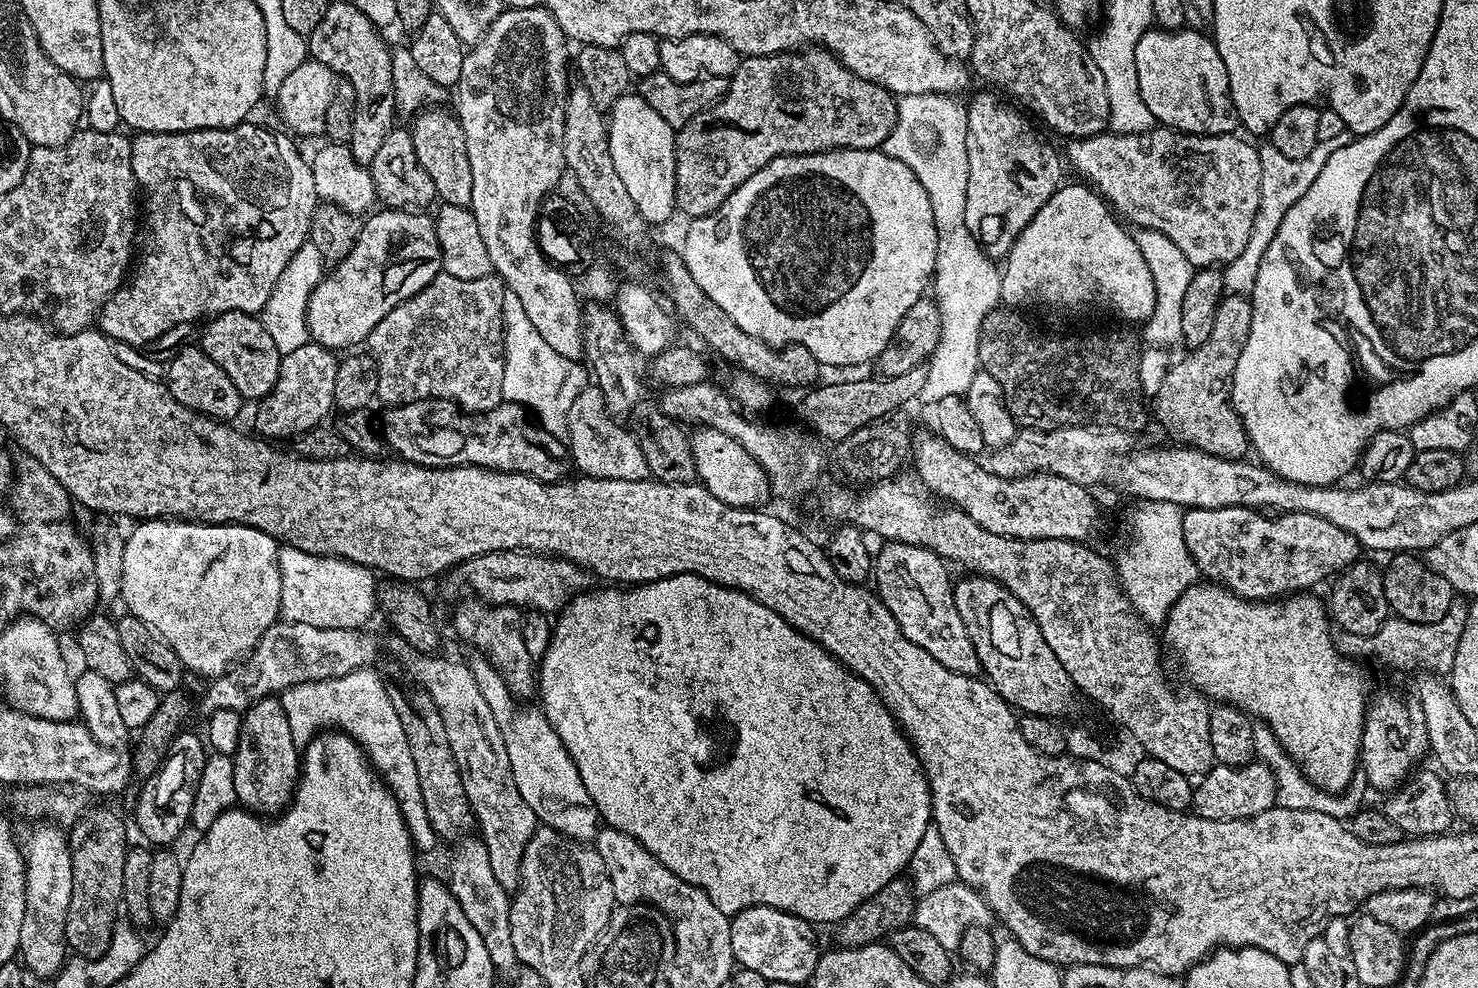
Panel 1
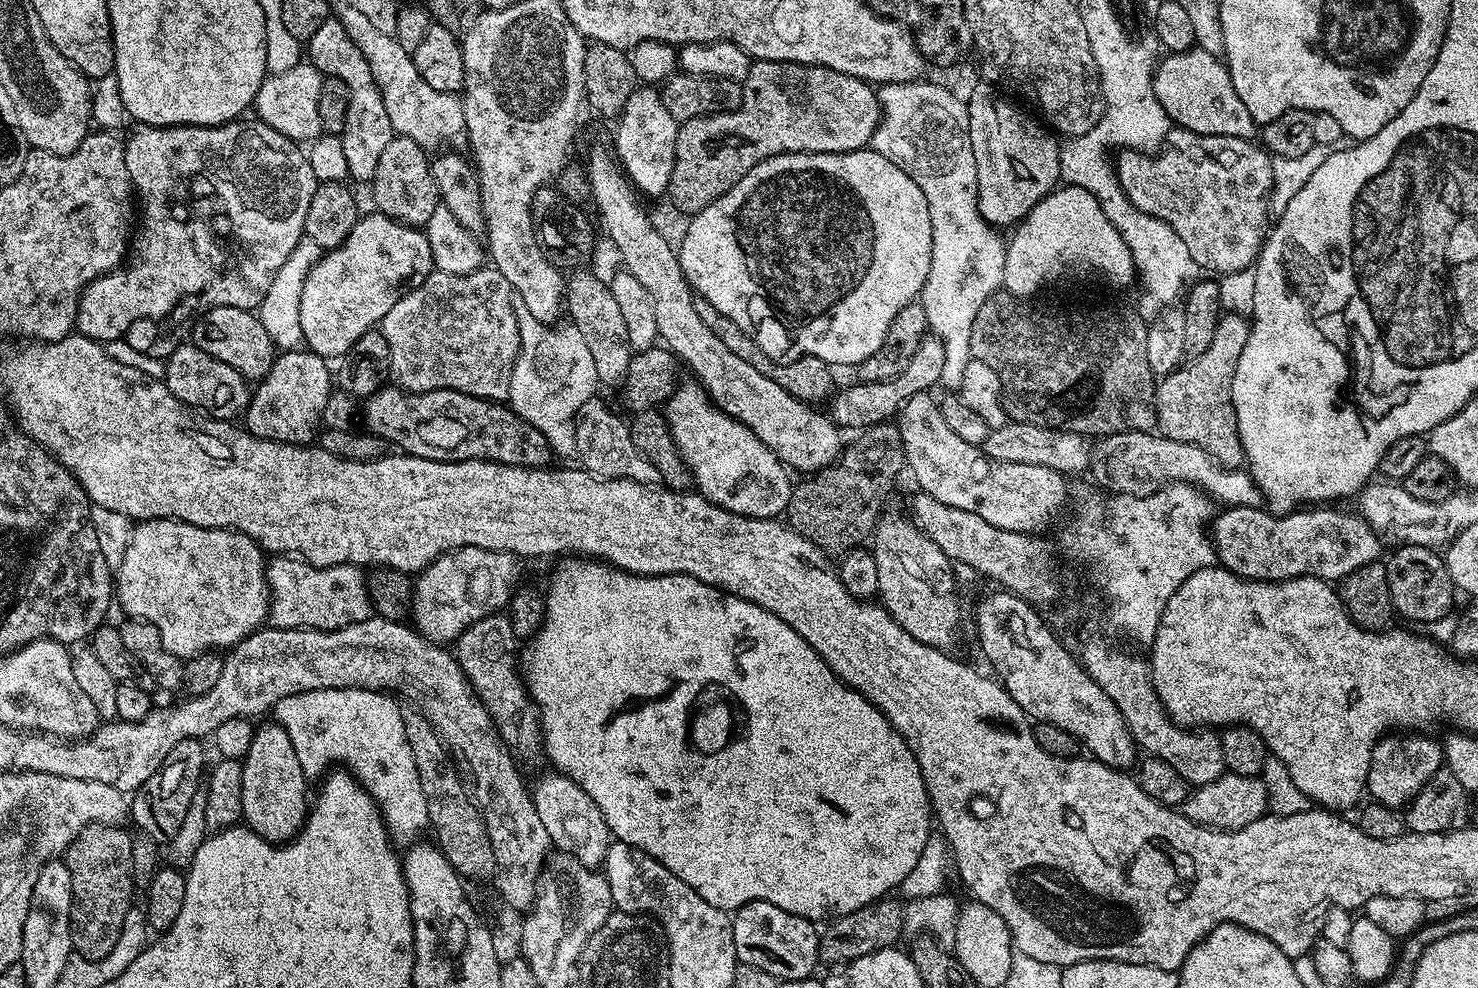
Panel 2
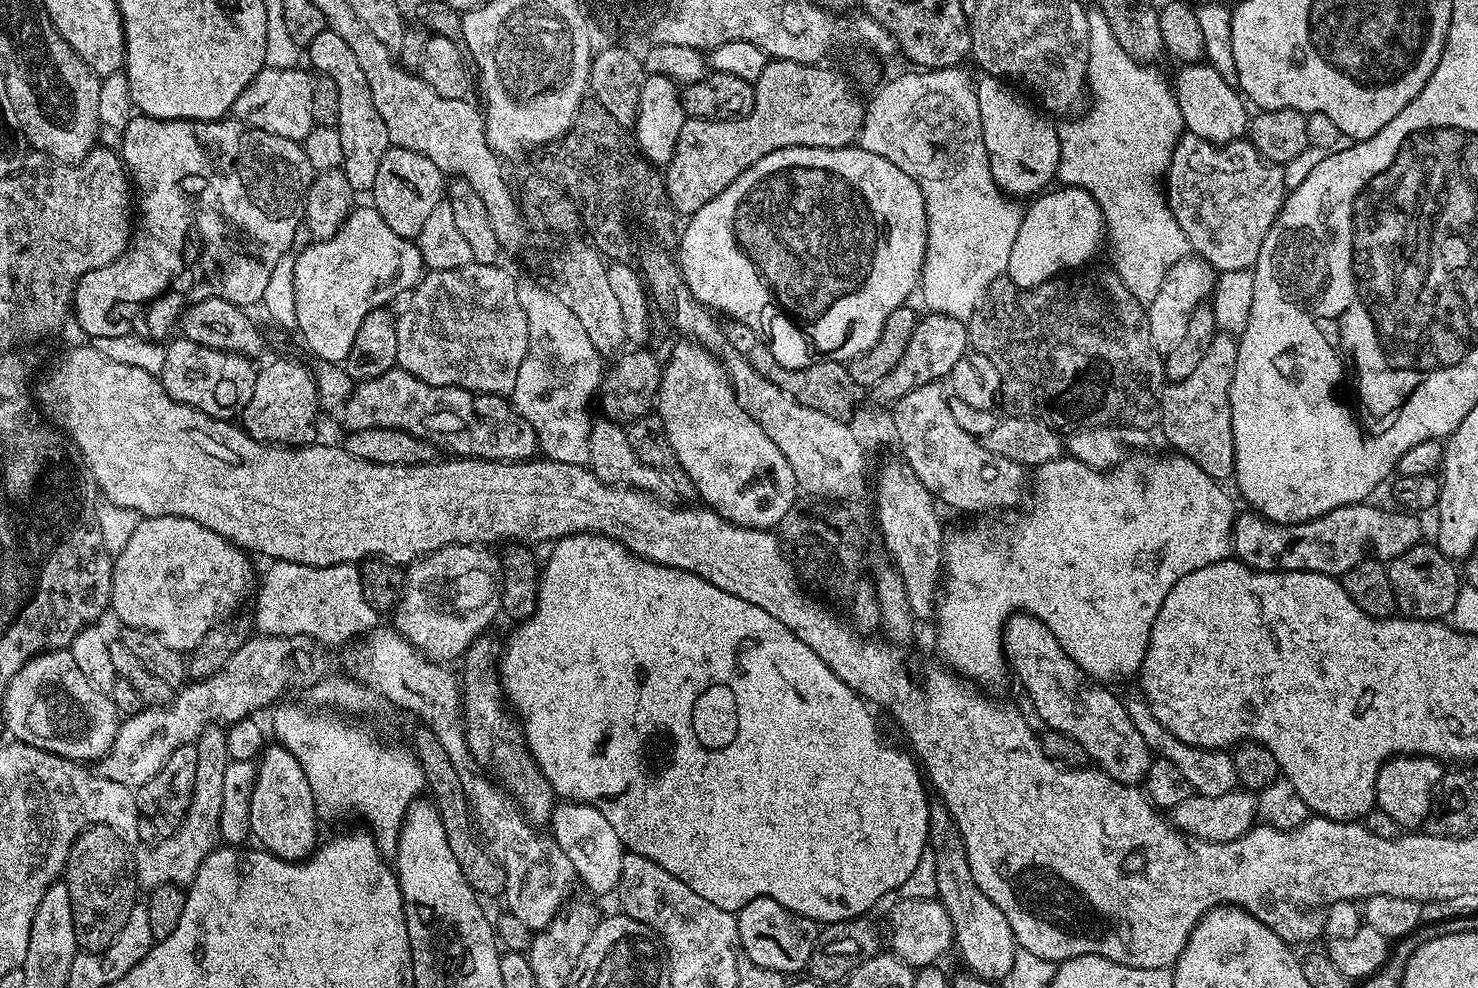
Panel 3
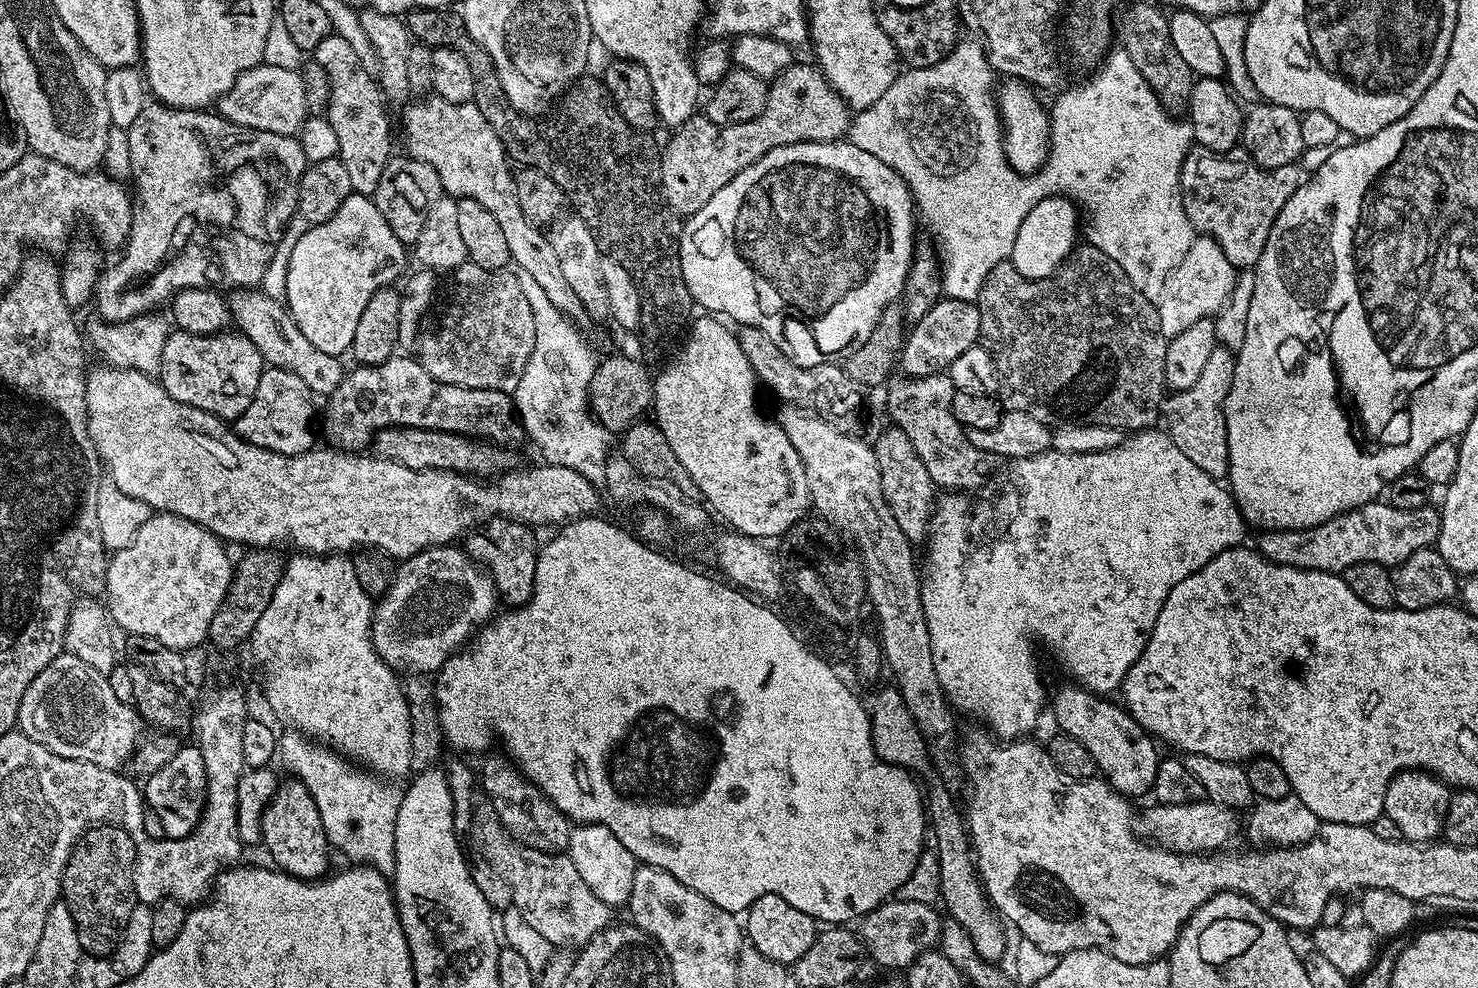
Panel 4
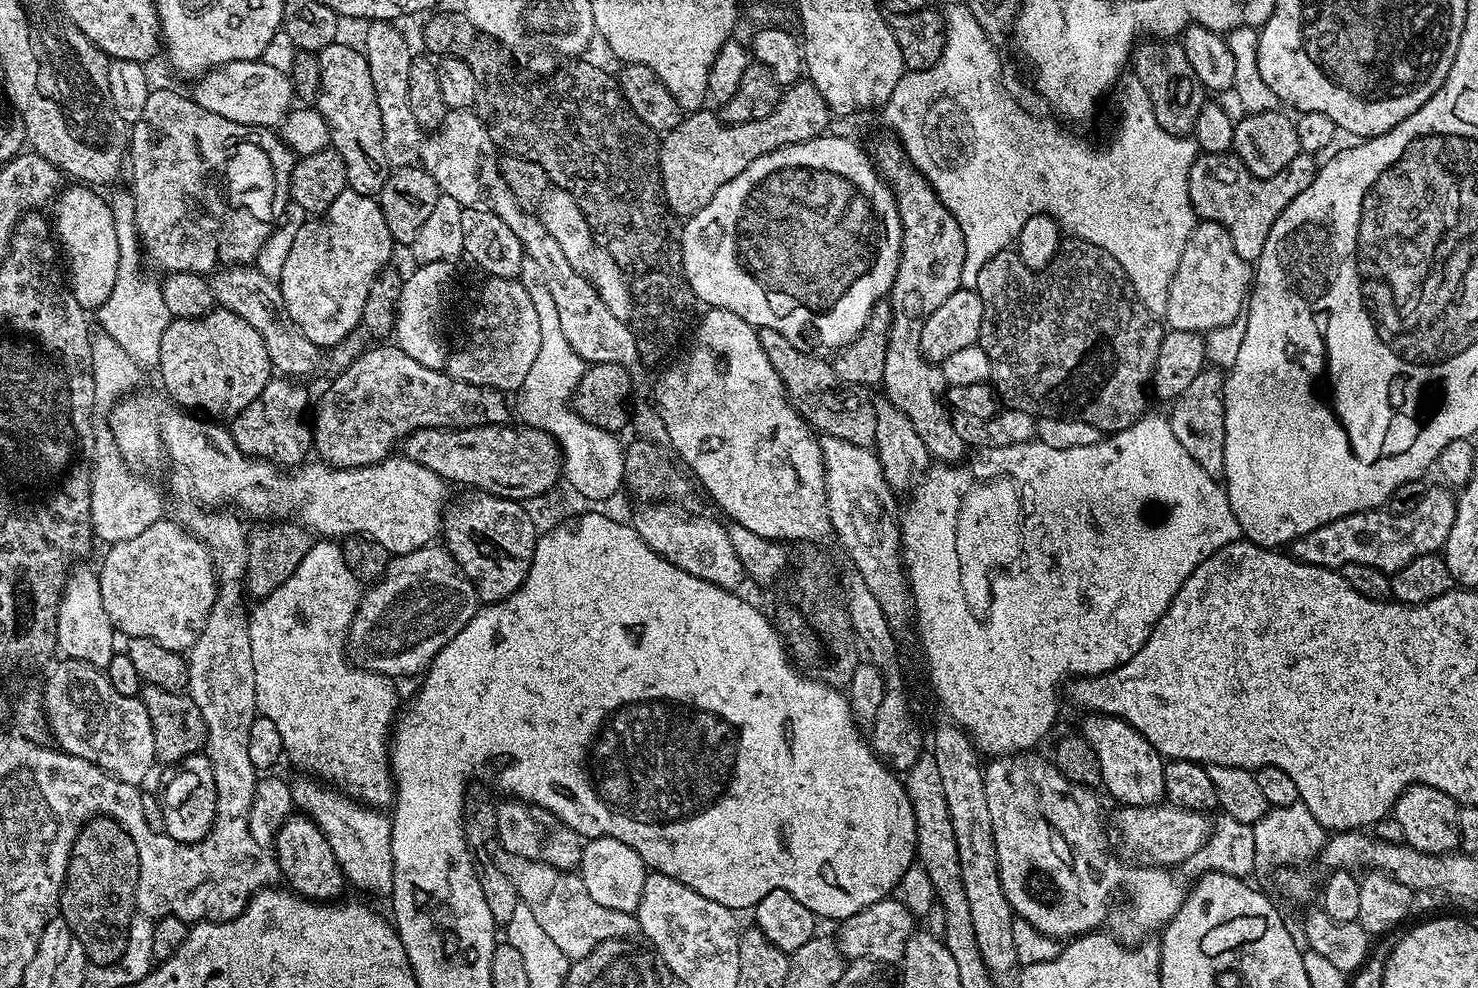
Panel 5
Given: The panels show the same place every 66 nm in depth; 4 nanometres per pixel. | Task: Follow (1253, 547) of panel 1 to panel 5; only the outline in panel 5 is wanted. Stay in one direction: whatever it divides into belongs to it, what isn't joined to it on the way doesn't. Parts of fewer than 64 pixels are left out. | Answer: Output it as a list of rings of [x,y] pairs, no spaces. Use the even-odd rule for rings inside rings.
[[[1429,487],[1422,502],[1418,502],[1410,514],[1395,516],[1387,510],[1369,510],[1326,522],[1326,526],[1318,526],[1318,530],[1310,530],[1310,534],[1302,534],[1302,538],[1293,540],[1290,555],[1304,564],[1333,570],[1343,570],[1348,564],[1362,562],[1362,566],[1374,566],[1391,574],[1416,556],[1439,553],[1456,517],[1456,496],[1447,487],[1439,487]]]

